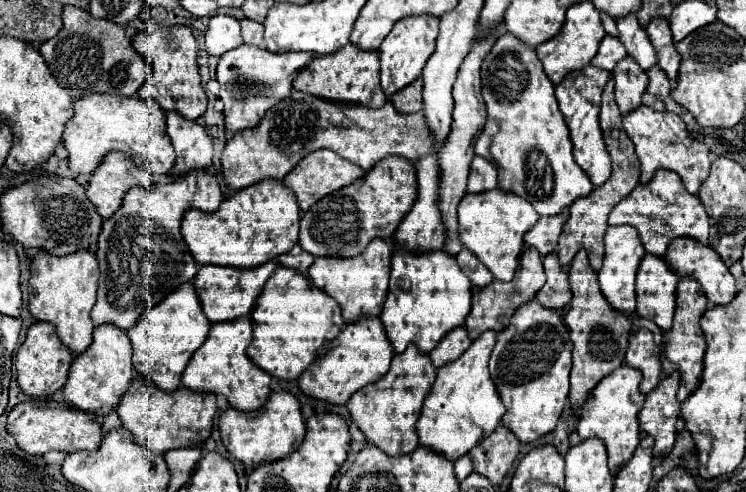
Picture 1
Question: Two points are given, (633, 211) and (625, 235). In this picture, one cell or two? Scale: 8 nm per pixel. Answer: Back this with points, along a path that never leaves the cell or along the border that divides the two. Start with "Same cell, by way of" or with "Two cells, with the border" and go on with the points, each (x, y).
Two cells, with the border (610, 225), (618, 226), (621, 224), (626, 224), (634, 226), (637, 229), (639, 238), (641, 239), (643, 246), (645, 247), (646, 253)

